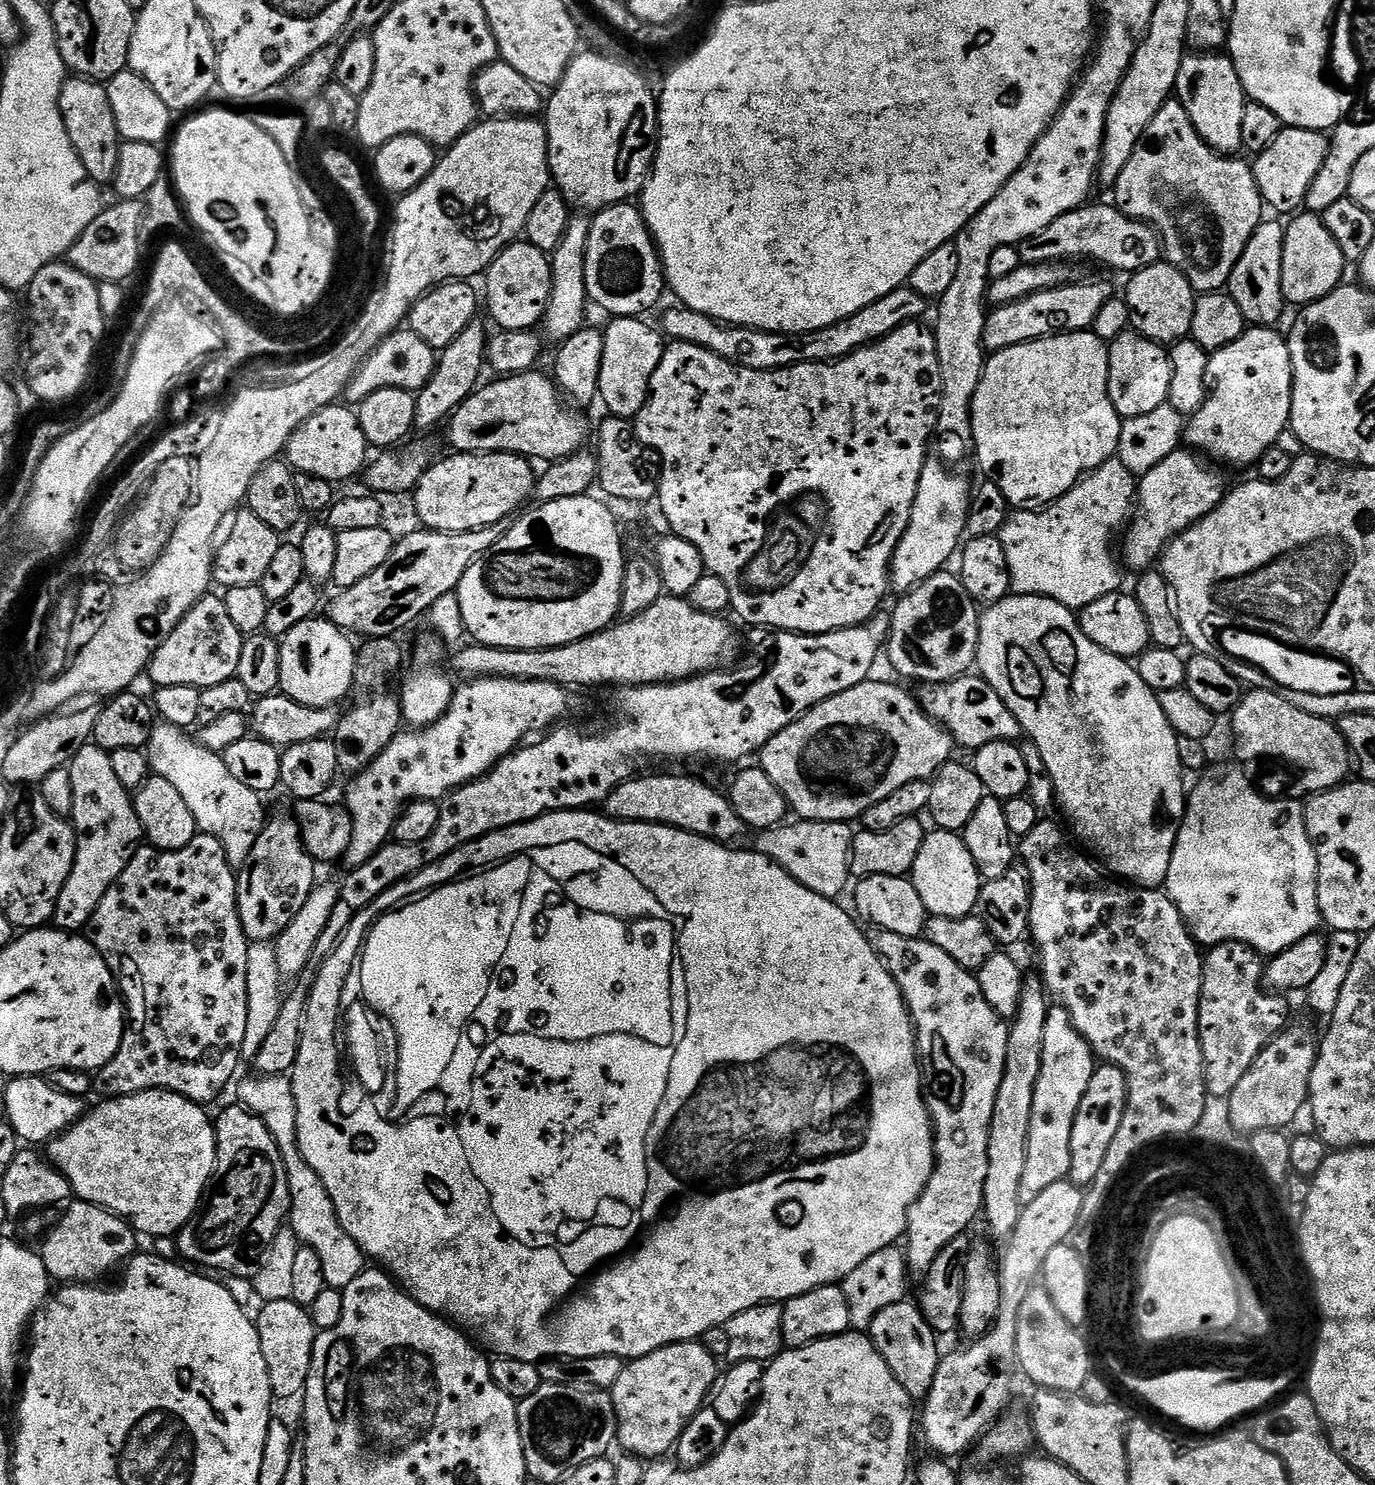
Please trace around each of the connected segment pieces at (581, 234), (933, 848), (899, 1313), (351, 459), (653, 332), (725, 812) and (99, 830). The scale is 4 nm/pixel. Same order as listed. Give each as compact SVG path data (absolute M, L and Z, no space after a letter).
M576 214L569 219L566 234L562 234L562 242L552 253L552 289L550 302L542 321L543 335L555 342L569 340L573 334L585 327L584 311L590 308L588 291L586 290L586 242L590 238L591 219L584 214Z
M929 831L922 842L922 850L918 850L918 858L914 858L910 879L929 916L962 918L975 913L982 877L961 833Z
M907 1299L894 1306L886 1306L878 1318L868 1327L867 1335L872 1338L872 1345L882 1354L886 1366L890 1366L890 1374L898 1378L898 1386L906 1390L913 1401L922 1402L930 1394L930 1386L934 1386L934 1374L940 1365L942 1348L936 1345L937 1333L932 1331L923 1312L915 1303Z
M337 402L329 408L318 410L318 414L300 423L298 430L294 430L288 439L286 460L297 473L328 480L336 486L361 475L369 463L368 447L368 439L362 434L359 415L351 407Z
M618 316L607 322L608 328L603 329L604 349L598 374L598 400L608 407L611 415L632 420L646 402L650 378L654 378L654 370L658 370L658 362L662 362L666 340L653 325L652 329L650 325L643 324L643 319L635 316Z
M640 776L621 784L602 801L602 812L611 820L625 820L639 824L665 824L695 836L731 845L746 832L742 818L734 810L723 791L715 792L692 776Z
M94 742L83 744L67 765L67 770L70 774L70 786L74 786L74 806L70 823L76 829L76 857L70 878L66 878L66 886L62 886L62 894L58 894L54 924L62 932L79 933L91 925L92 916L98 910L98 902L106 898L106 890L110 890L118 874L126 870L130 858L134 858L145 835L144 827L138 822L138 814L130 790L122 786L122 782L118 782L114 774L114 765L110 762L110 754L106 750L102 750Z

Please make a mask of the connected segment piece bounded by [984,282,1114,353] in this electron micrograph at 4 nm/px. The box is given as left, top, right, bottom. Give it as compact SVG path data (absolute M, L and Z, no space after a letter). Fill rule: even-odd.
M1064 284L1054 290L1030 294L1018 302L993 307L986 318L984 346L989 353L1001 352L1010 346L1041 340L1047 336L1061 336L1063 332L1087 332L1093 327L1098 312L1114 296L1108 284Z

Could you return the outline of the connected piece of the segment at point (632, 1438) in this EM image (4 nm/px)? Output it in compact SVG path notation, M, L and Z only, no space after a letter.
M699 1342L668 1344L665 1348L654 1350L637 1360L625 1363L622 1374L618 1374L618 1382L610 1389L612 1405L616 1415L616 1439L625 1453L641 1458L664 1458L675 1449L680 1436L688 1427L688 1422L695 1418L709 1390L718 1379L716 1372L717 1357L711 1356Z

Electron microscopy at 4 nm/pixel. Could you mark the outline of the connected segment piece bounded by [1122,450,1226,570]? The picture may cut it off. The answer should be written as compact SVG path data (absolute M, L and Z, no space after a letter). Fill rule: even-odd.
M1177 450L1139 477L1134 511L1123 533L1122 560L1127 567L1129 564L1135 570L1151 569L1155 565L1152 563L1161 559L1164 549L1175 536L1180 536L1190 525L1206 518L1206 514L1223 502L1226 495L1224 480L1207 466L1212 467L1199 455Z

